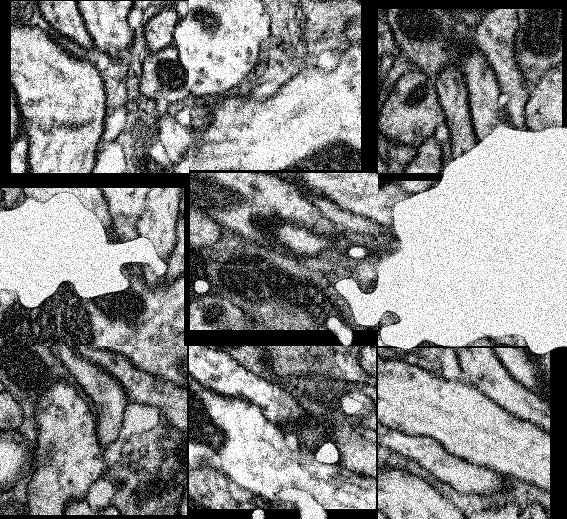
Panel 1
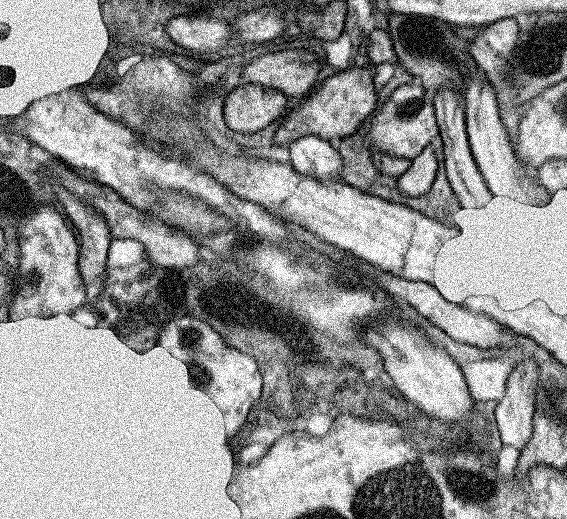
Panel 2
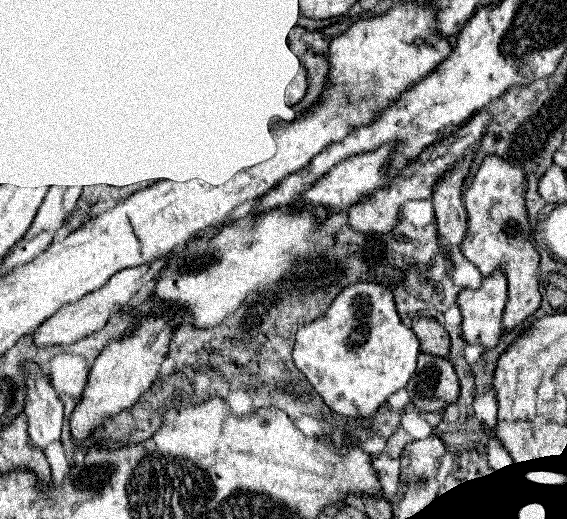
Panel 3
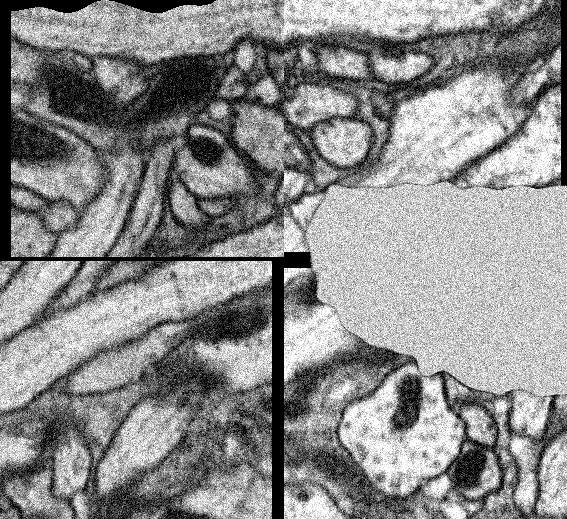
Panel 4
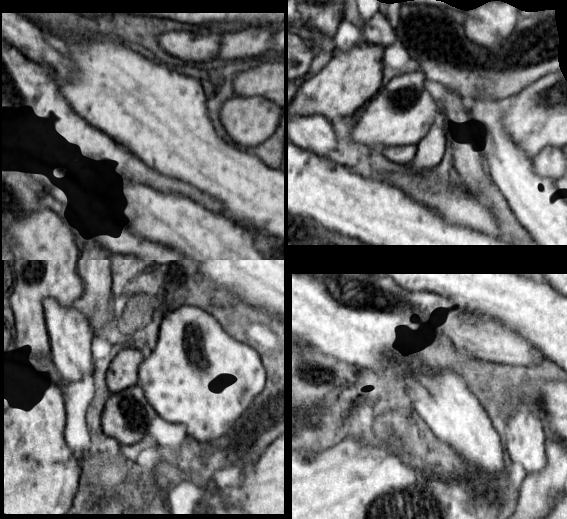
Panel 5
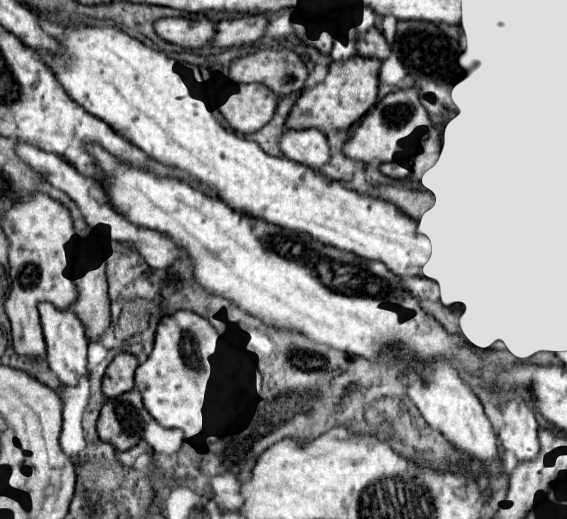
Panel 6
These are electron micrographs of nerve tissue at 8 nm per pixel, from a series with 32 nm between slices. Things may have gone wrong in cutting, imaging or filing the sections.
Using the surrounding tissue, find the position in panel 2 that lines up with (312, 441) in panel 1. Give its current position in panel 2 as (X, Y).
(117, 108)

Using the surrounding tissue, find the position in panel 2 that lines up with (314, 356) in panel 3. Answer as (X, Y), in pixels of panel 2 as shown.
(241, 385)

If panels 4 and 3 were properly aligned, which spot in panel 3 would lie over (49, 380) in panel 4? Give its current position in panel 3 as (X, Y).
(14, 335)

